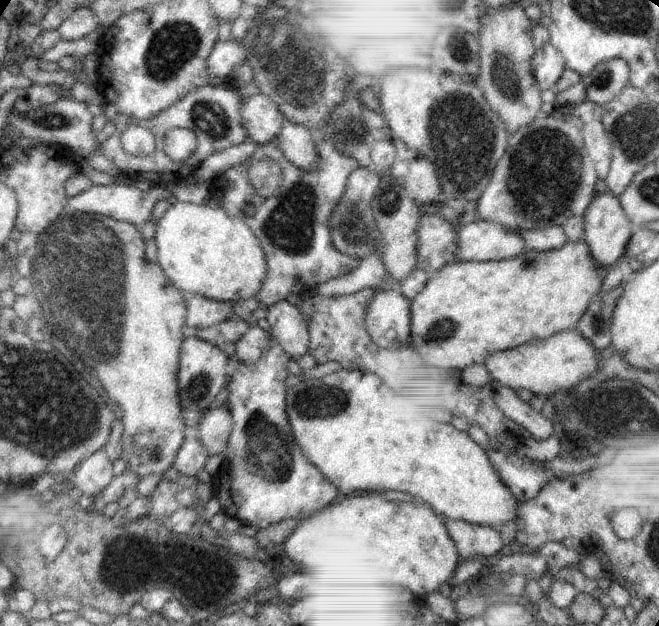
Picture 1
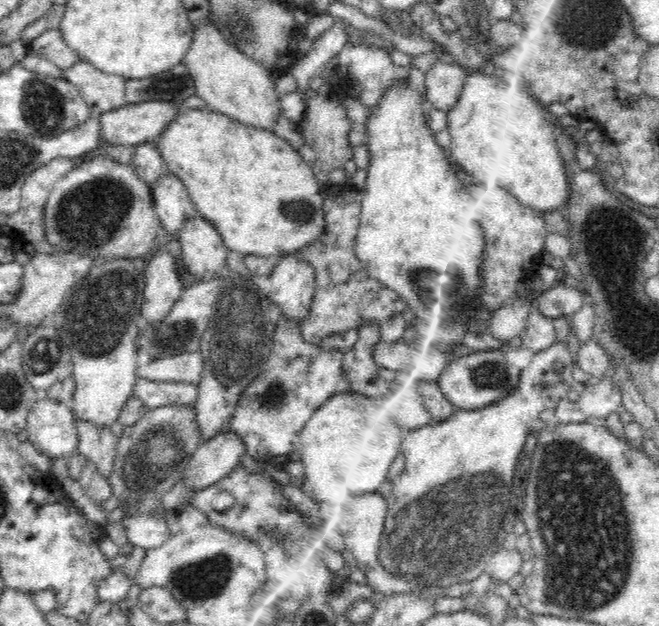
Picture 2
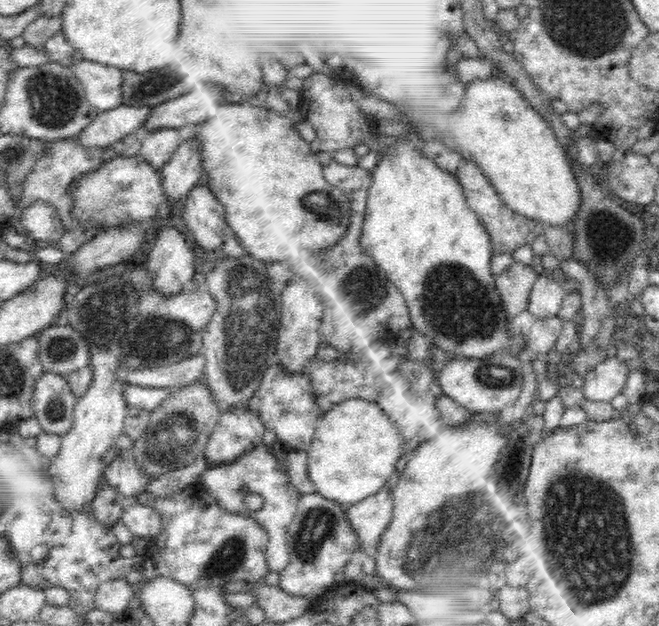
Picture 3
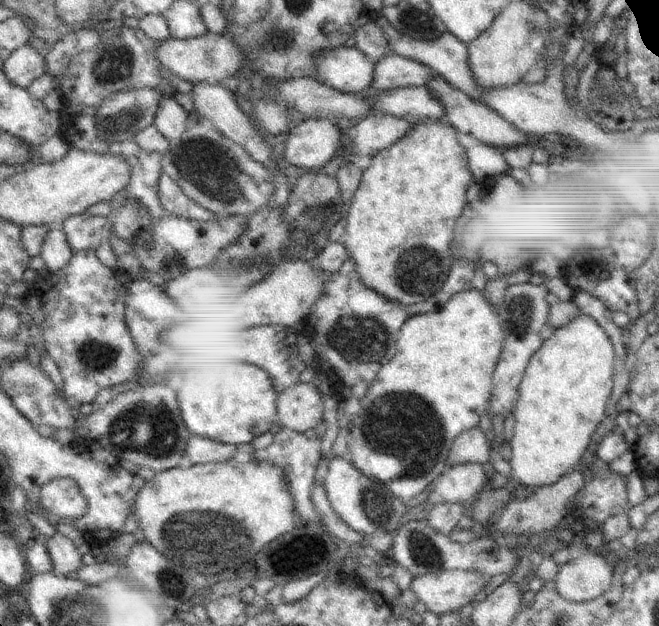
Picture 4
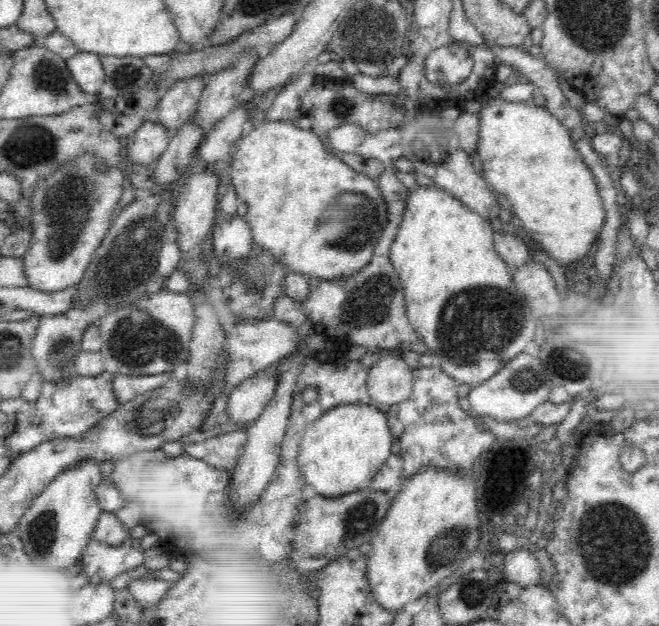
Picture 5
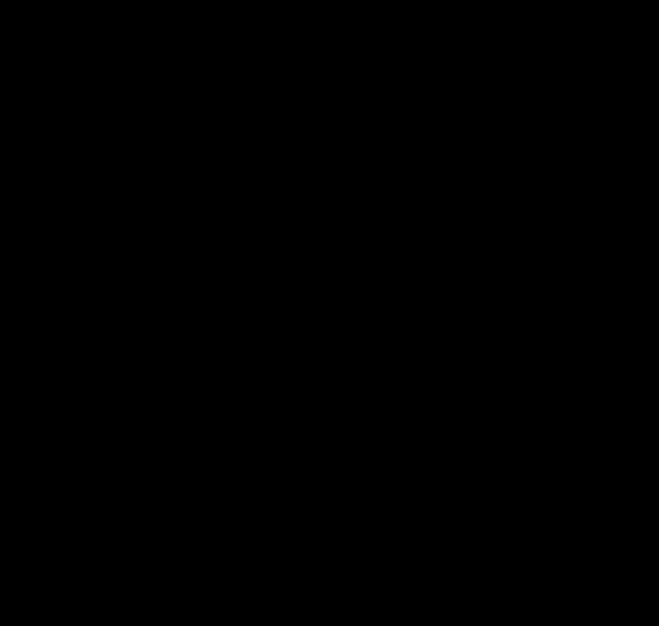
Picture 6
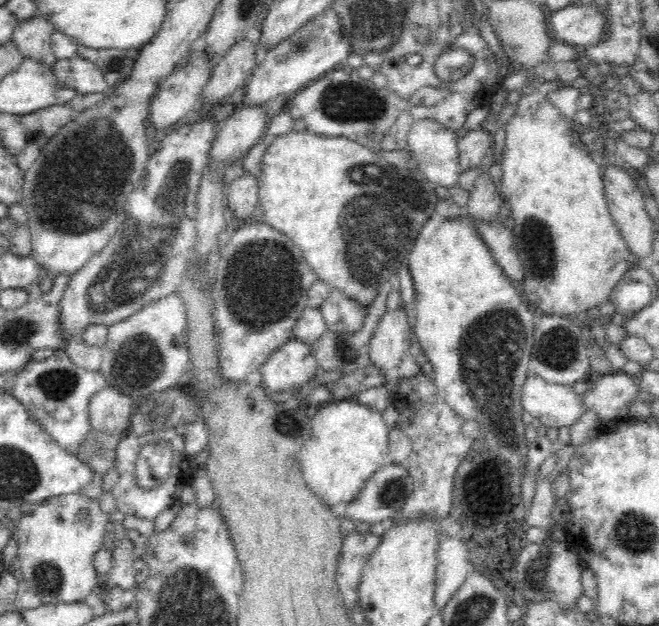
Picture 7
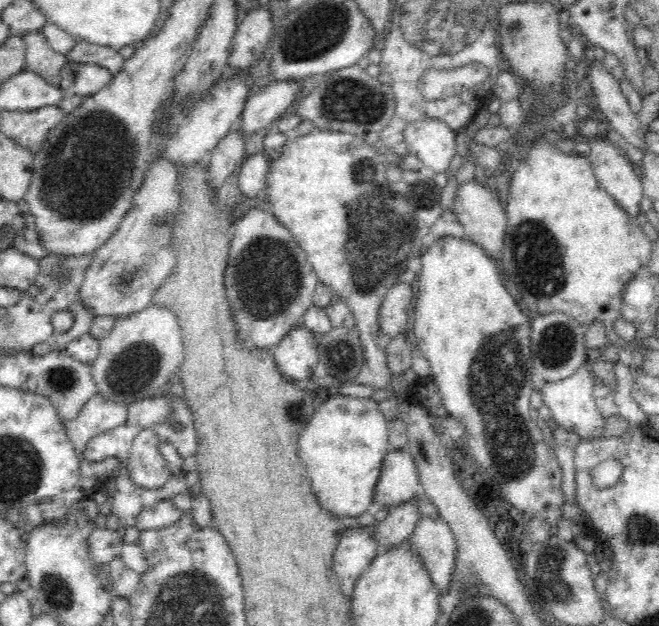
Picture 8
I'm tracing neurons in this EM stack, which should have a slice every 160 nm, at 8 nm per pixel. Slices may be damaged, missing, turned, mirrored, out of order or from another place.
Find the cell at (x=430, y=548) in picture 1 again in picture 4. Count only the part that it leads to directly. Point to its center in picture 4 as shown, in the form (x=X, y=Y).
(x=565, y=387)

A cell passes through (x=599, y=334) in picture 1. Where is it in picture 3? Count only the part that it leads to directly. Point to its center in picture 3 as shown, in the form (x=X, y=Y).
(x=151, y=90)

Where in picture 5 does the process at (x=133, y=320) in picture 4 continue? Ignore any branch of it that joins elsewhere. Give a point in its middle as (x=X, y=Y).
(x=223, y=450)

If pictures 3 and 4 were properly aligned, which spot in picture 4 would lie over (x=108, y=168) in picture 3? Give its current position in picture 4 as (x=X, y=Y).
(x=332, y=42)

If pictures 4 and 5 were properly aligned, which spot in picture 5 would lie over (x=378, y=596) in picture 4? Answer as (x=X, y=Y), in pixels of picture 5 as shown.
(x=593, y=428)

